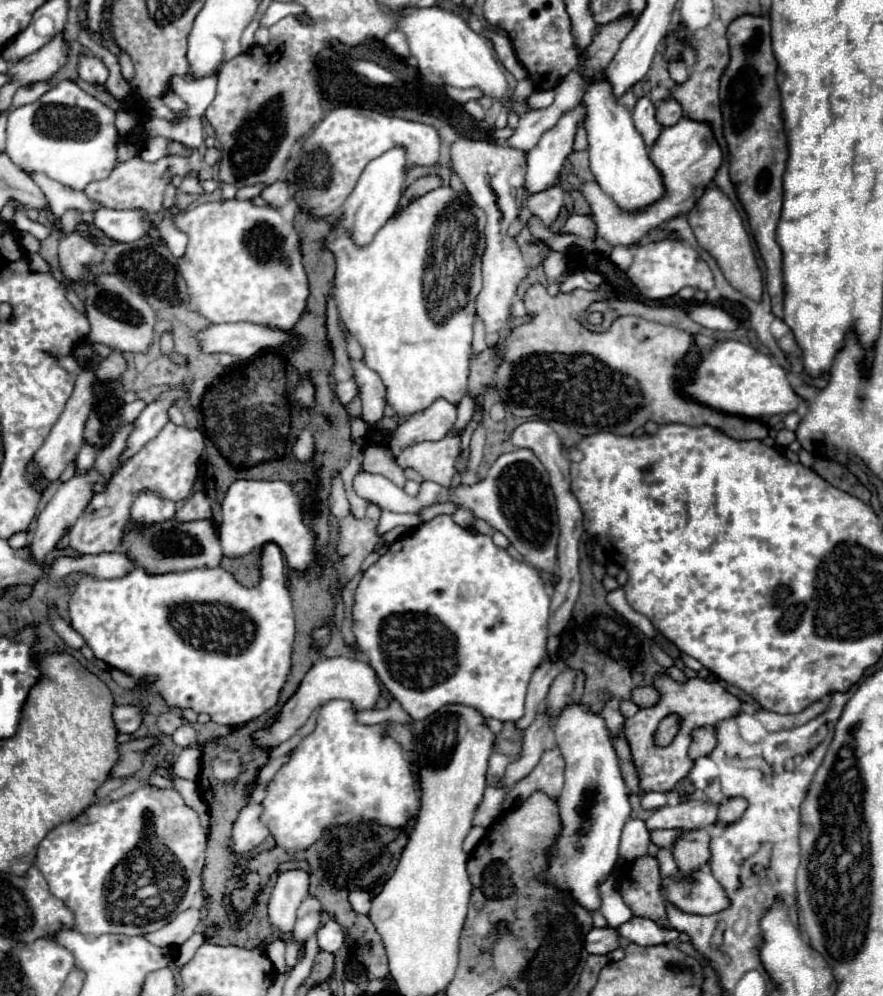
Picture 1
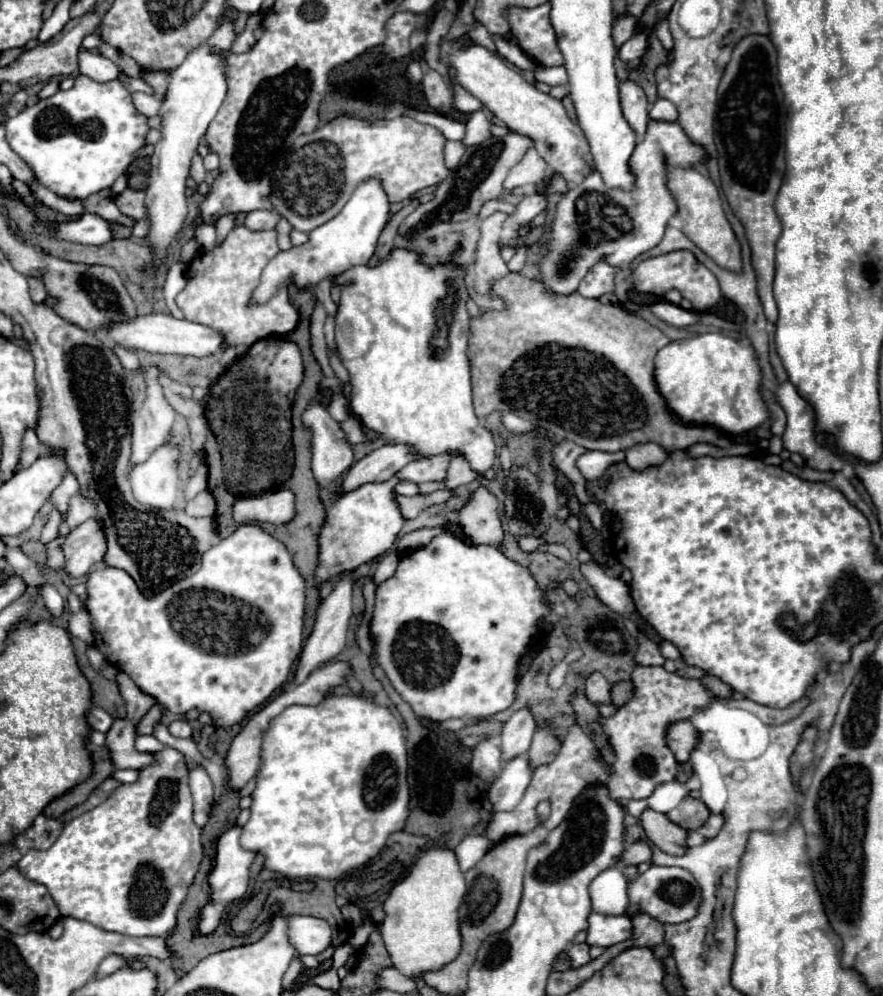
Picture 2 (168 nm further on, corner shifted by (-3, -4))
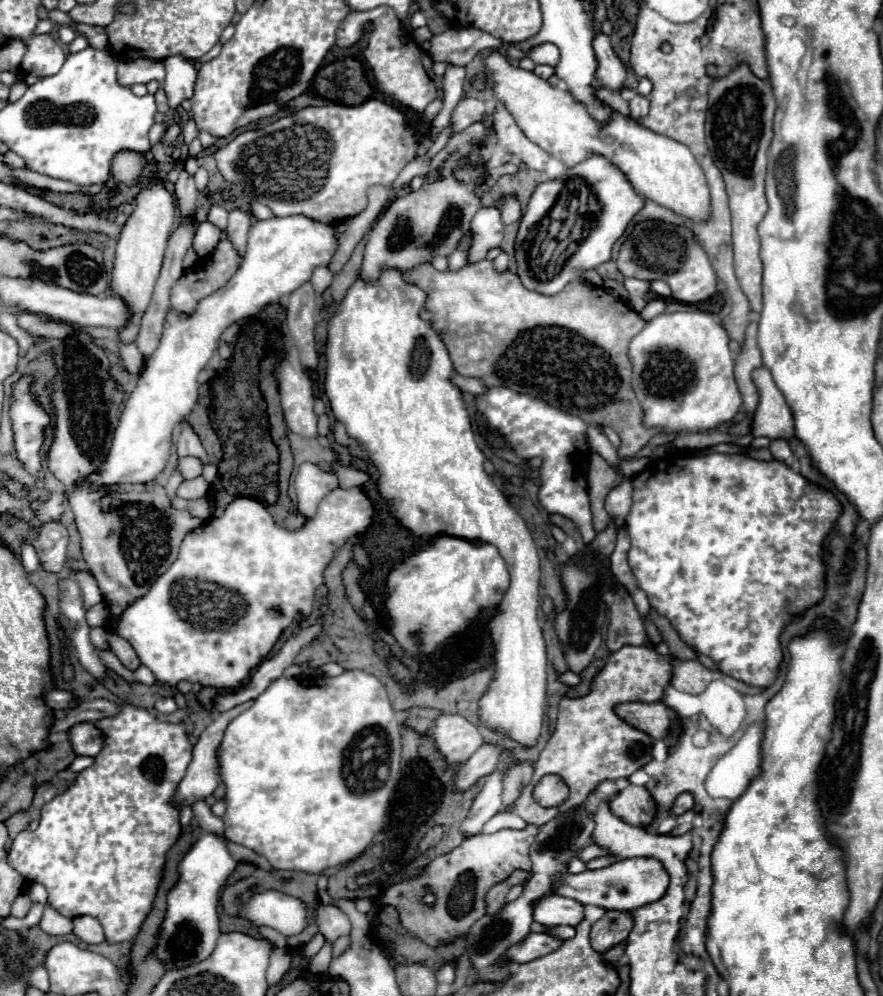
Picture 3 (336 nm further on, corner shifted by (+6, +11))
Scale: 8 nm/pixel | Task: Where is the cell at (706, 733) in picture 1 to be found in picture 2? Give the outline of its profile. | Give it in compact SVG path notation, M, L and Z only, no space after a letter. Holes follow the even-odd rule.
M690 721L674 723L668 729L668 747L674 751L674 755L680 763L688 761L690 753L696 749L698 743L700 743L700 733L696 731L696 727Z

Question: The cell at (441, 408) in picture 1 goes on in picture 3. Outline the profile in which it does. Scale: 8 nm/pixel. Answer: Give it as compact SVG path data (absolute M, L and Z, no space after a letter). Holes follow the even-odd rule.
M301 464L295 476L295 492L297 492L297 510L309 520L317 514L319 502L339 486L337 476L333 472L323 472L315 464Z

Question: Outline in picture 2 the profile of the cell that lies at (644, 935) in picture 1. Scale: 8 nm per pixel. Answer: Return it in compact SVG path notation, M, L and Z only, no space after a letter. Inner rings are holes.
M592 913L590 915L590 927L588 927L588 945L600 945L600 947L612 947L618 943L624 943L626 939L630 939L630 917L628 915L620 915L620 917L612 917L612 915L598 915Z

